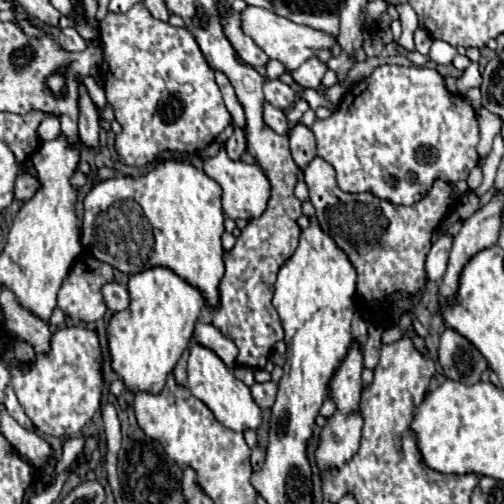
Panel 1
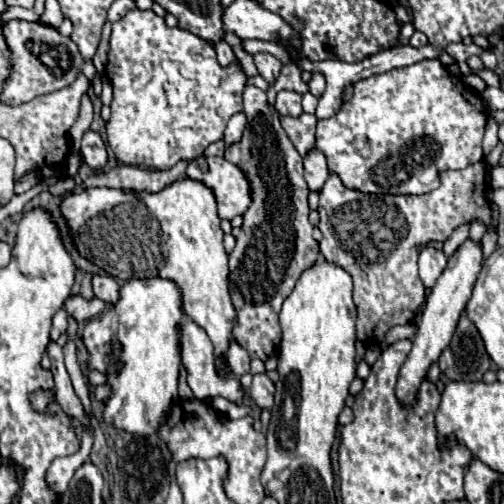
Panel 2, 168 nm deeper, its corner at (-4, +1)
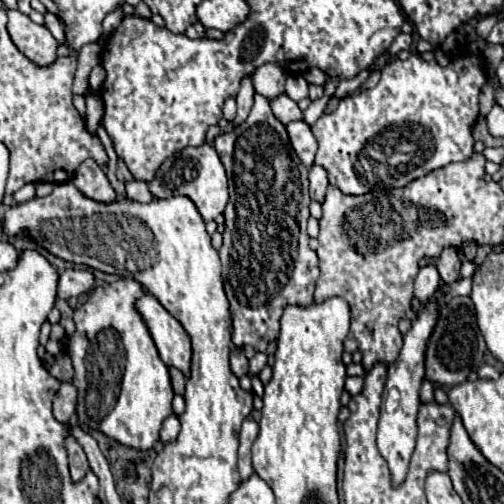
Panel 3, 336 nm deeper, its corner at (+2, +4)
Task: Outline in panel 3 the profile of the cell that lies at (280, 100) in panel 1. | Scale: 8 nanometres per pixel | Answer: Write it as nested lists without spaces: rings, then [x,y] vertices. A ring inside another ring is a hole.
[[[280,94],[276,98],[270,98],[270,108],[274,112],[274,116],[282,122],[282,124],[288,124],[288,122],[294,122],[294,120],[300,120],[302,118],[302,110],[298,108],[298,104],[294,100],[290,100],[286,94]]]

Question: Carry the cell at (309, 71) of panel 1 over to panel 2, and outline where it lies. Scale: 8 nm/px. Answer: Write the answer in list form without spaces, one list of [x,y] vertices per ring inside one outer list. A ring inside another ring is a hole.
[[[312,73],[312,81],[308,85],[310,85],[310,93],[314,97],[320,97],[324,93],[324,89],[326,89],[326,79],[324,79],[322,73]]]

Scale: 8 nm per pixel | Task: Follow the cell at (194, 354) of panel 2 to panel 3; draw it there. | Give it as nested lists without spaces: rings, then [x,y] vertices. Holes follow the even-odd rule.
[[[152,294],[142,296],[136,302],[136,308],[156,342],[162,362],[178,368],[188,378],[192,366],[192,342],[184,326]]]

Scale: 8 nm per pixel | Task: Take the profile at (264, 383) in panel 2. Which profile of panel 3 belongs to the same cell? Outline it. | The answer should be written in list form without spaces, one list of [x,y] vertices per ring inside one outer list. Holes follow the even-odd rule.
[[[256,352],[256,356],[250,360],[248,376],[258,376],[264,366],[266,366],[266,354],[264,354],[264,352]]]

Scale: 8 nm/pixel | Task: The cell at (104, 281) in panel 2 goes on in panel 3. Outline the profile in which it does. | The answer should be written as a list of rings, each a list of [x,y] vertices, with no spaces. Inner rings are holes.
[[[66,270],[60,274],[58,298],[68,300],[72,296],[88,294],[94,288],[94,276],[88,270]]]

